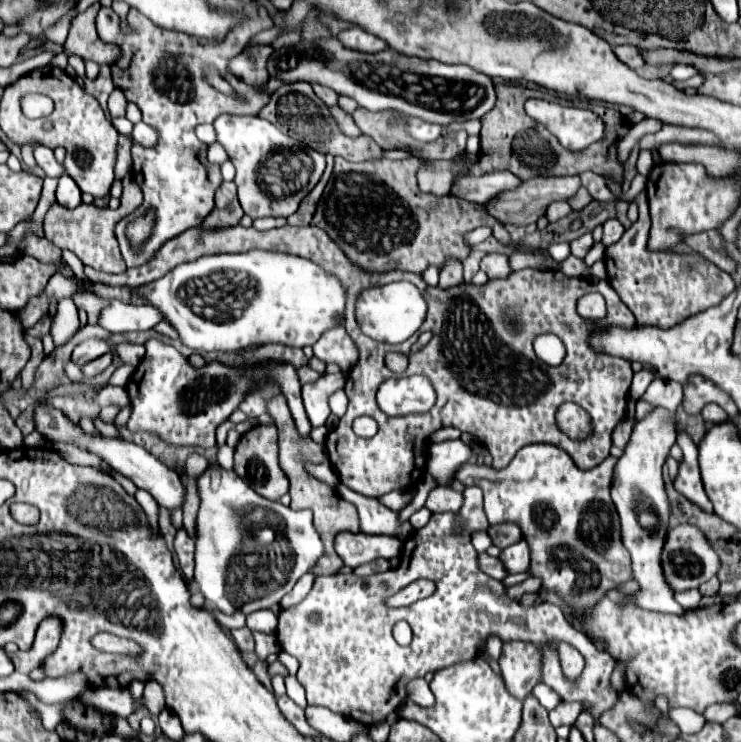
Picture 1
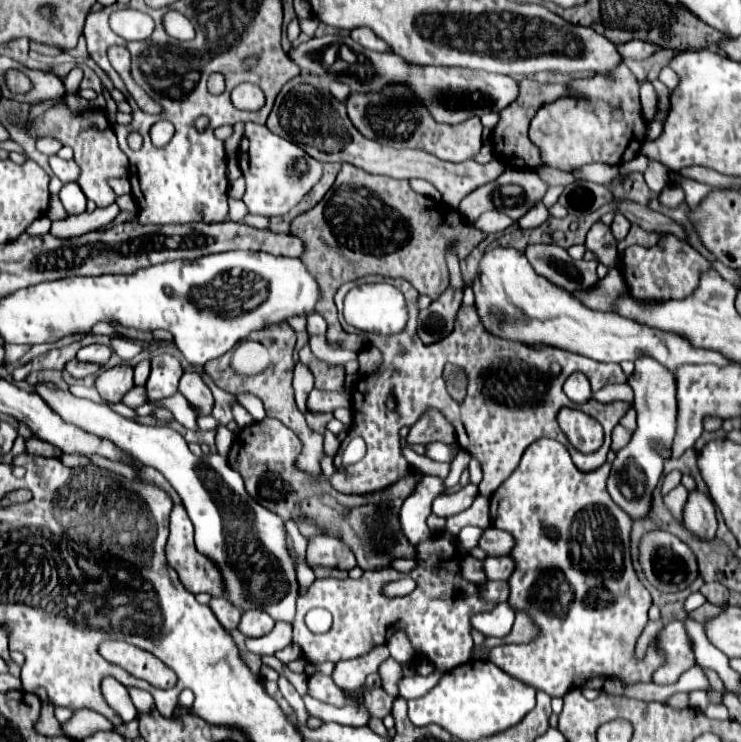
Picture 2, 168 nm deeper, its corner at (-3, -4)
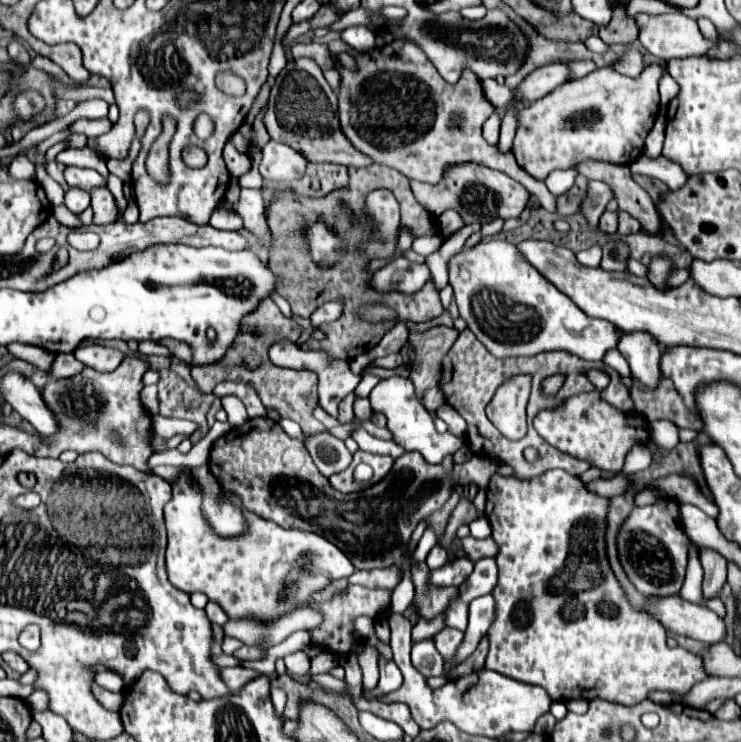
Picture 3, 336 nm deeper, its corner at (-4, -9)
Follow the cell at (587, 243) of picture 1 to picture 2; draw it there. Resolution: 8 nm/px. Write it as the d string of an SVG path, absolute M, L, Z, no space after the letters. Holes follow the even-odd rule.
M595 222L587 234L587 250L593 250L599 256L599 262L613 266L617 260L617 240L611 234L611 228L603 222Z

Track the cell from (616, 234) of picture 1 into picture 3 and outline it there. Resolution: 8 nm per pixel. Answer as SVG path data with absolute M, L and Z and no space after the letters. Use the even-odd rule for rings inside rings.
M624 211L618 213L618 233L620 233L622 237L632 235L632 233L638 233L640 229L642 229L642 227L640 227L640 223L638 223L634 217L630 217L630 215L624 213Z

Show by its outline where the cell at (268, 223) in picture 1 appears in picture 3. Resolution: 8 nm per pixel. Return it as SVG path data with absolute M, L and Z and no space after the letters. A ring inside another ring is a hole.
M218 207L212 217L210 217L210 225L216 229L228 229L228 231L240 231L244 229L242 217L236 215L236 211L230 211L226 207Z

